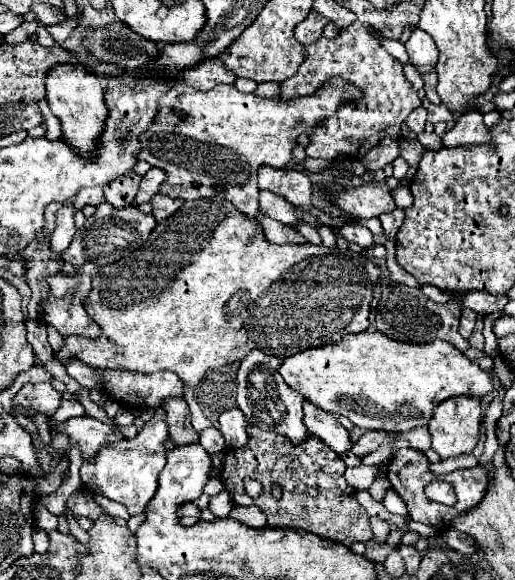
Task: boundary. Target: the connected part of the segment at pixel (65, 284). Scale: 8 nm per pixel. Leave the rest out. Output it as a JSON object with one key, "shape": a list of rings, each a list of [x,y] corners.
{"shape":[[[85,264],[85,266],[79,266],[79,272],[77,276],[63,276],[63,274],[57,274],[57,276],[51,276],[49,278],[49,300],[45,304],[45,312],[41,316],[43,322],[55,326],[61,336],[69,336],[69,334],[77,334],[77,336],[87,336],[87,338],[95,338],[99,336],[99,326],[95,322],[91,322],[91,318],[87,316],[85,308],[83,308],[83,302],[85,302],[85,296],[89,294],[91,290],[91,278],[99,272],[99,266],[97,264]]]}

